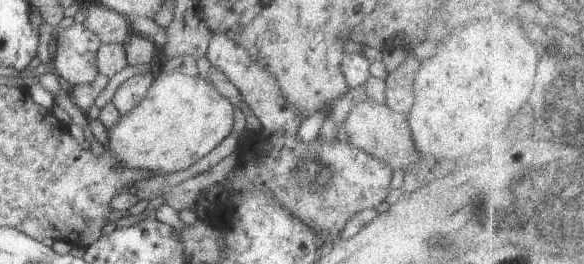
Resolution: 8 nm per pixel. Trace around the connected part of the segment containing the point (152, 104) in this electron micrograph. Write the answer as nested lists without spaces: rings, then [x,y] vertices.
[[[178,72],[162,73],[153,79],[144,100],[140,100],[128,114],[120,116],[114,128],[107,129],[105,148],[122,166],[148,172],[177,173],[188,170],[200,158],[210,154],[230,134],[234,123],[232,101],[219,93],[208,79]]]

